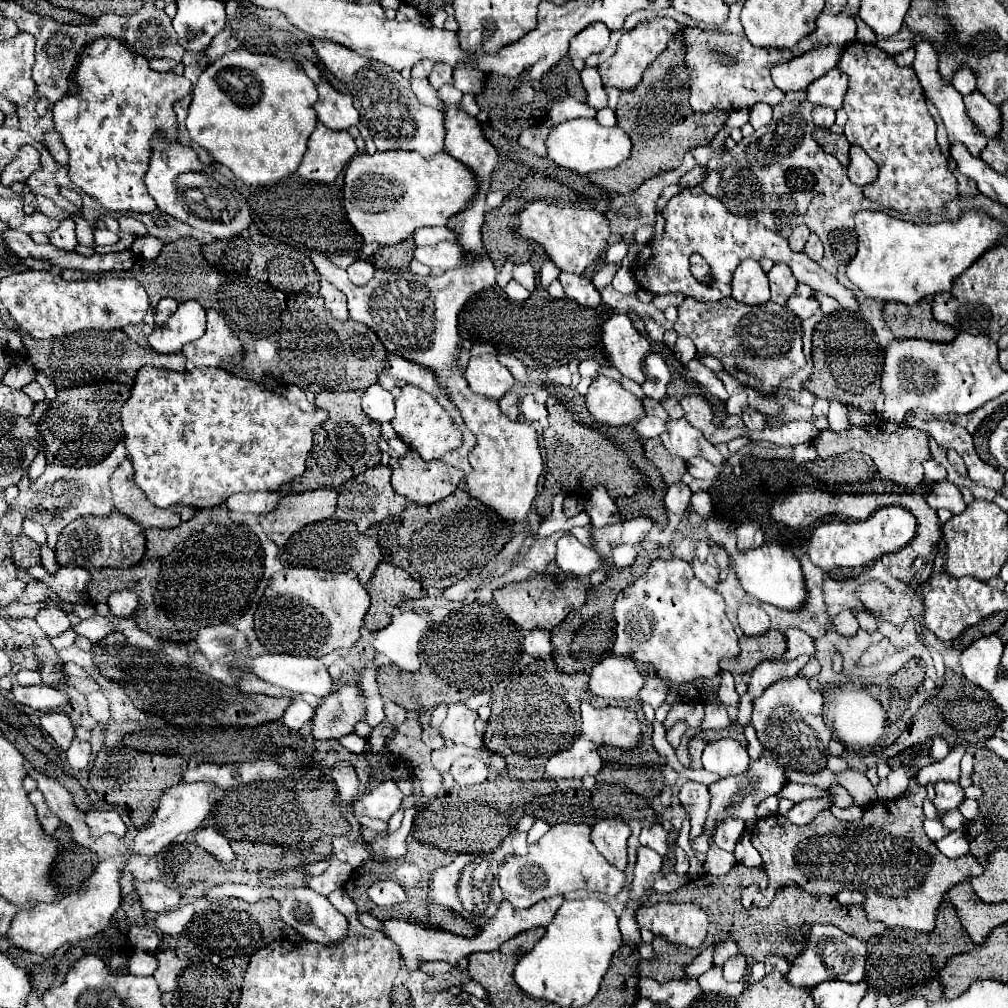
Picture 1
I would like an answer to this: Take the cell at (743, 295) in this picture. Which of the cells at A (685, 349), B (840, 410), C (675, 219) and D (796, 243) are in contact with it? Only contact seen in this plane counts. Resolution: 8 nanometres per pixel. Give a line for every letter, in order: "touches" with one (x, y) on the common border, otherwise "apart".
A: apart
B: apart
C: touches (734, 271)
D: apart

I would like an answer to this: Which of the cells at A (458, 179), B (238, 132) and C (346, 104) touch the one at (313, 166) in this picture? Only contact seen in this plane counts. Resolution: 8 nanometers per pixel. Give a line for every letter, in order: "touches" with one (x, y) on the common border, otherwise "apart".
A: touches (349, 162)
B: touches (306, 147)
C: touches (331, 128)

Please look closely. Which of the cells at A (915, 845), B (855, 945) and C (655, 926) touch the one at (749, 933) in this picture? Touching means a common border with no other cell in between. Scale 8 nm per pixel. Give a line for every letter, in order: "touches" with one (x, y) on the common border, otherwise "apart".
A: touches (802, 888)
B: touches (826, 925)
C: touches (704, 912)

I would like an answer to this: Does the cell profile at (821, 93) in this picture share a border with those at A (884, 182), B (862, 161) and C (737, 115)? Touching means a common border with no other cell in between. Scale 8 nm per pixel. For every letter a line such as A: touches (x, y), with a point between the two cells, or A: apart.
A: touches (847, 83)
B: apart
C: apart

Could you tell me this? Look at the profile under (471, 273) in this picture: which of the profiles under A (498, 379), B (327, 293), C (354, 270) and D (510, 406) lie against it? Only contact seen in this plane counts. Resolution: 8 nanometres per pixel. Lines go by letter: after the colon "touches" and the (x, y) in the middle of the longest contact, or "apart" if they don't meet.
A: touches (475, 392)
B: touches (341, 291)
C: touches (355, 284)
D: touches (504, 413)

